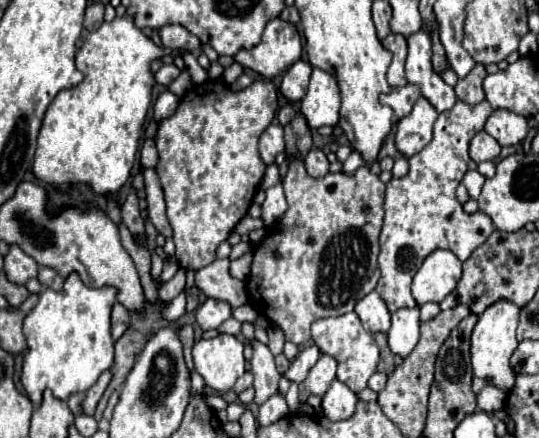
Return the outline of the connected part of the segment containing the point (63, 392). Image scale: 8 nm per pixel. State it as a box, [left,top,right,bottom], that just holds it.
[21,272,117,406]

